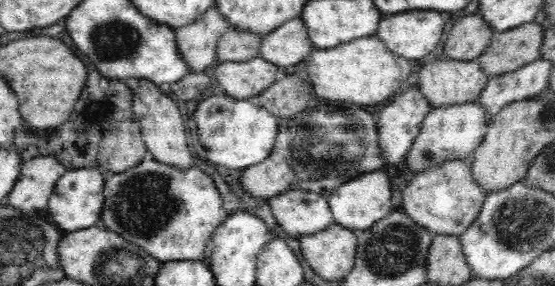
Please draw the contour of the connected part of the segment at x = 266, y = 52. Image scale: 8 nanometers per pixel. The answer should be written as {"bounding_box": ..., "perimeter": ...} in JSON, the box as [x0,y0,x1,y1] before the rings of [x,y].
{"bounding_box":[260,18,313,68],"perimeter":[[[293,18],[262,35],[260,56],[283,68],[297,62],[303,64],[313,49],[305,23],[300,18]]]}

